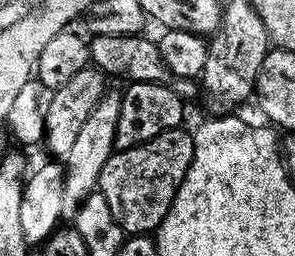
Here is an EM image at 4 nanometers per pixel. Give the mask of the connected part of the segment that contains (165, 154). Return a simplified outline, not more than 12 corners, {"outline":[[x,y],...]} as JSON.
{"outline":[[178,127],[115,151],[98,181],[128,236],[162,225],[192,164]]}

